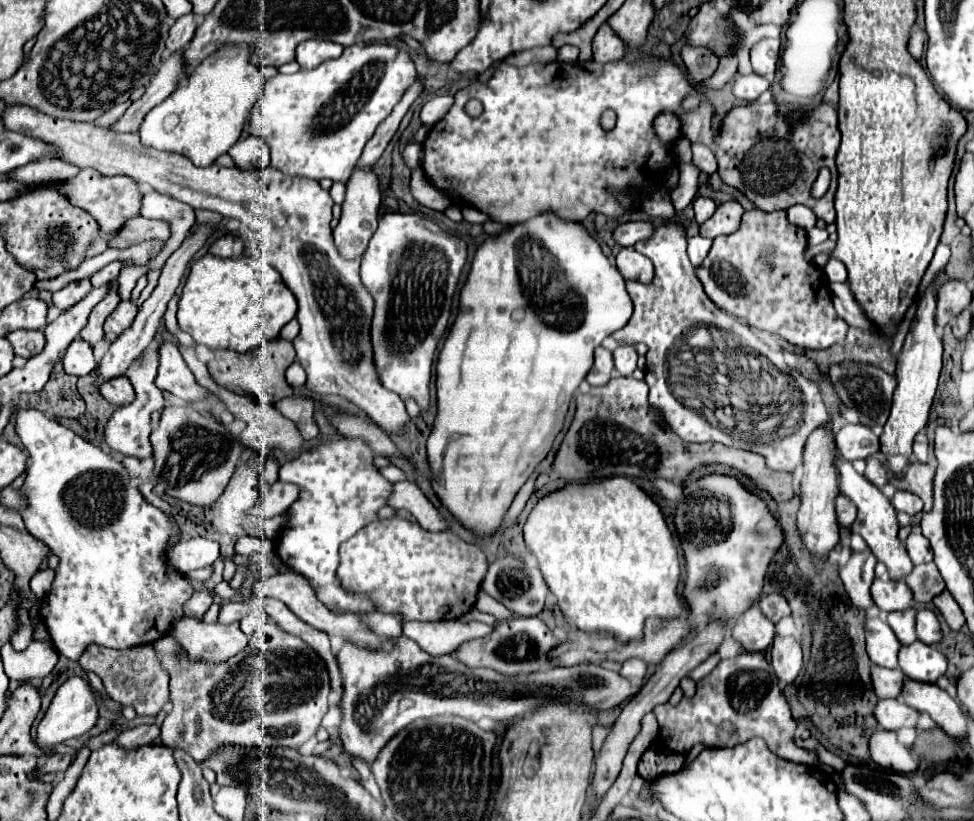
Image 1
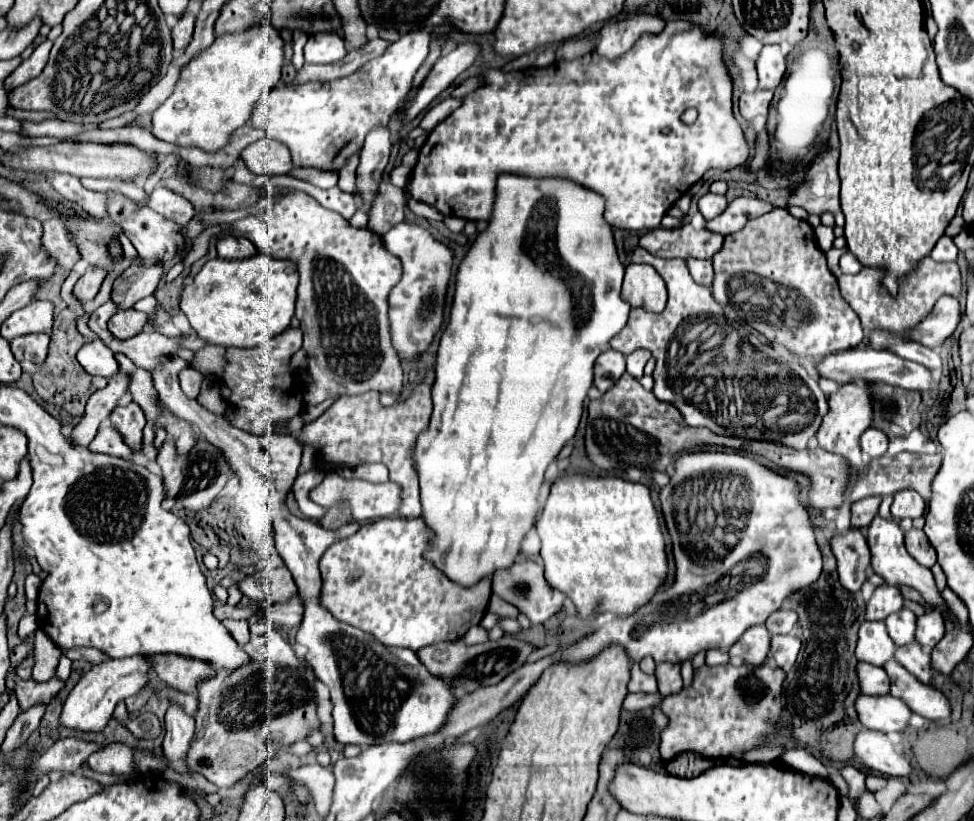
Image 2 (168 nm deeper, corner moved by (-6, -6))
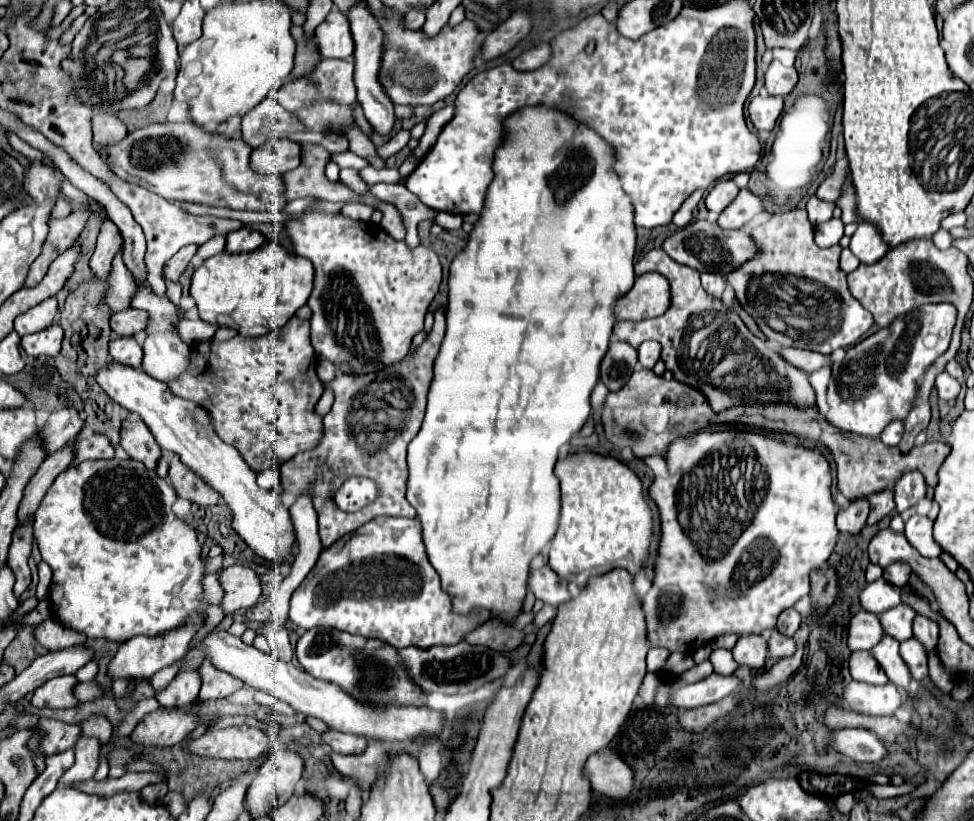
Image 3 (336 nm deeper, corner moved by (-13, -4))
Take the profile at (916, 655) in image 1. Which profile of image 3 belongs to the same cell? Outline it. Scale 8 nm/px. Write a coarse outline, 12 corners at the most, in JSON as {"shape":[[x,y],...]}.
{"shape":[[916,638],[900,644],[912,678],[928,676],[926,650]]}

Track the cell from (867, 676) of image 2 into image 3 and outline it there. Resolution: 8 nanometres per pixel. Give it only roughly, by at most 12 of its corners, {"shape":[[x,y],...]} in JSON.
{"shape":[[852,652],[850,674],[858,682],[886,684],[870,652]]}

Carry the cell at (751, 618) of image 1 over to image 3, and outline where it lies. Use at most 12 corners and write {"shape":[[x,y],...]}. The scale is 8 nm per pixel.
{"shape":[[744,634],[732,648],[738,664],[760,670],[768,658],[762,634]]}

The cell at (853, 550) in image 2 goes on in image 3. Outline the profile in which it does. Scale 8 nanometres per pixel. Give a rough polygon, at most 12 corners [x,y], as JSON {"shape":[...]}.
{"shape":[[854,500],[838,512],[842,534],[856,536],[866,526],[868,504]]}

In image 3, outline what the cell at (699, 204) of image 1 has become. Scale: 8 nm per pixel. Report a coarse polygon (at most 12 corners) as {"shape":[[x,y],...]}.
{"shape":[[720,180],[706,196],[706,208],[720,214],[736,196],[732,180]]}

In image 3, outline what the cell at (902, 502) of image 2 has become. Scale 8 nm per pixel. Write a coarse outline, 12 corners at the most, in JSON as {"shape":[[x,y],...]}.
{"shape":[[908,472],[894,486],[902,514],[926,498],[920,472]]}

